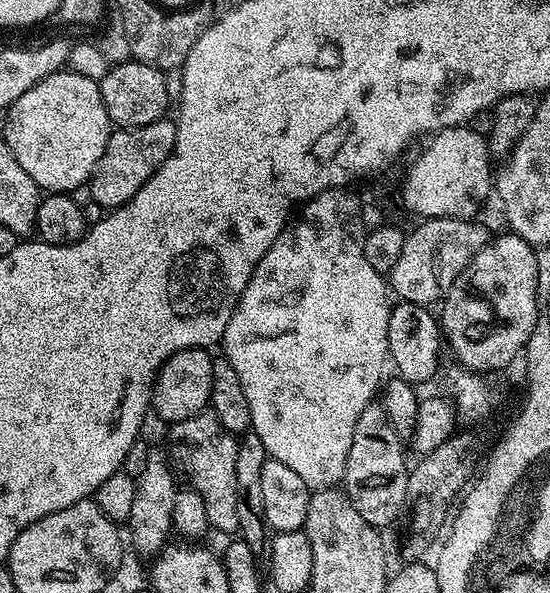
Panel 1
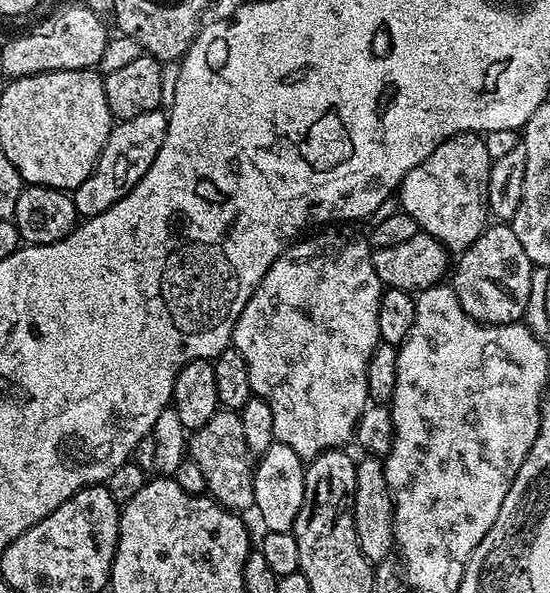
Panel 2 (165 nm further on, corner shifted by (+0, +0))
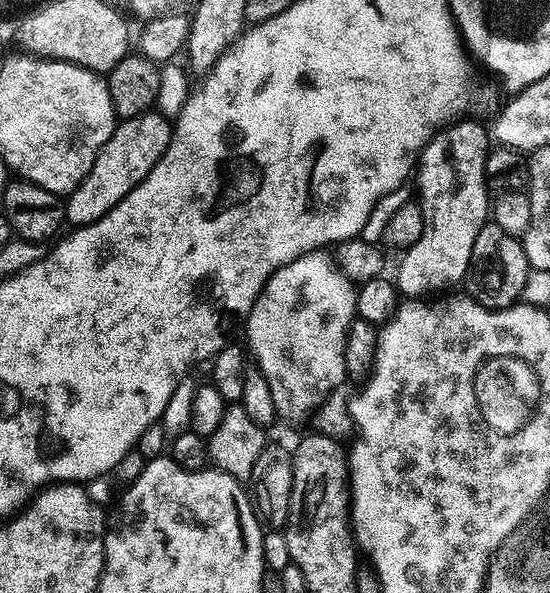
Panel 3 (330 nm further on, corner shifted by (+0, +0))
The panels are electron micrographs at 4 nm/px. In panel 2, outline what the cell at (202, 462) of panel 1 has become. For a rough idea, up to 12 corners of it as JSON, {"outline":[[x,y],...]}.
{"outline":[[236,410],[187,437],[206,492],[231,512],[254,505],[253,461]]}

